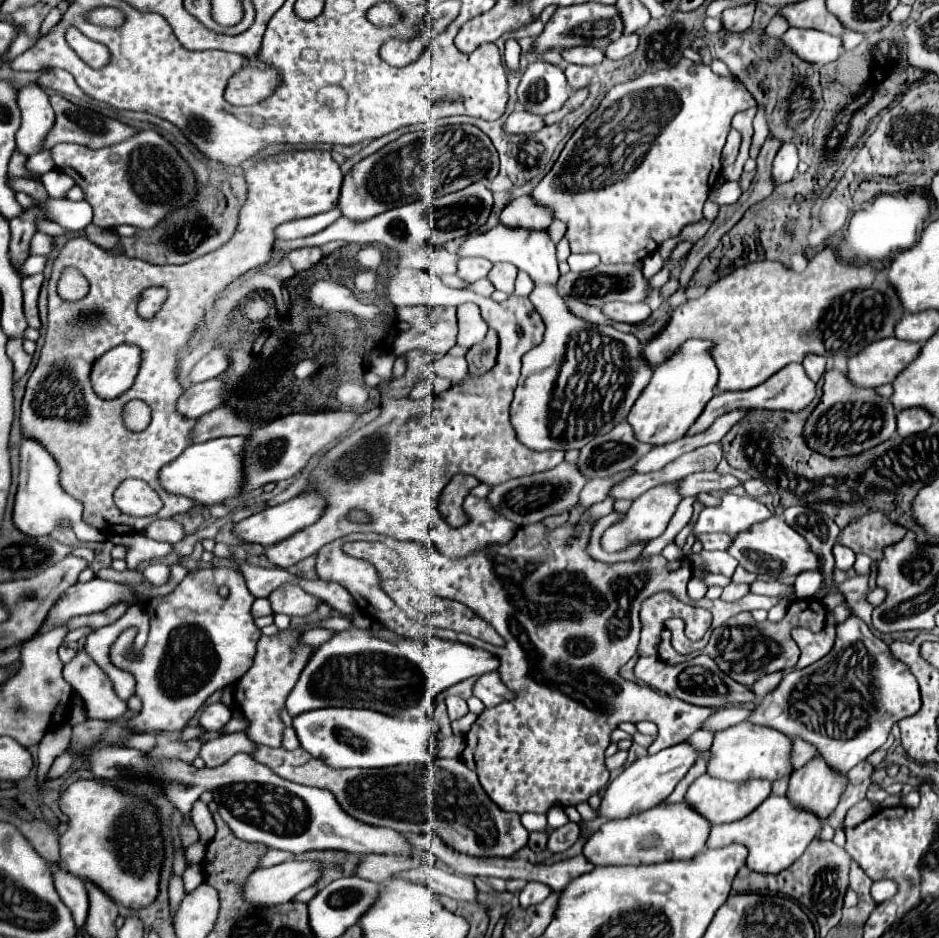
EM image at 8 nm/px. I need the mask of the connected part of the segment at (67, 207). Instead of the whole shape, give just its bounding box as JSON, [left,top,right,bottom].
[44,198,92,232]

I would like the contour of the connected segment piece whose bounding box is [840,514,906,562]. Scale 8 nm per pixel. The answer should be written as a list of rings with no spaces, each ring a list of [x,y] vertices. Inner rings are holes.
[[[866,514],[844,528],[840,542],[878,562],[882,558],[882,548],[896,544],[904,538],[904,534],[906,530],[892,524],[888,518],[884,518],[884,514]]]

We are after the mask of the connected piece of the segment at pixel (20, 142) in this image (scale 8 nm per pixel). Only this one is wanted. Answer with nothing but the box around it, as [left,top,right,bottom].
[16,82,54,156]

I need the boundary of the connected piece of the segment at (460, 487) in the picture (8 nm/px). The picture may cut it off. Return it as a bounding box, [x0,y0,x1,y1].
[438,476,478,528]

